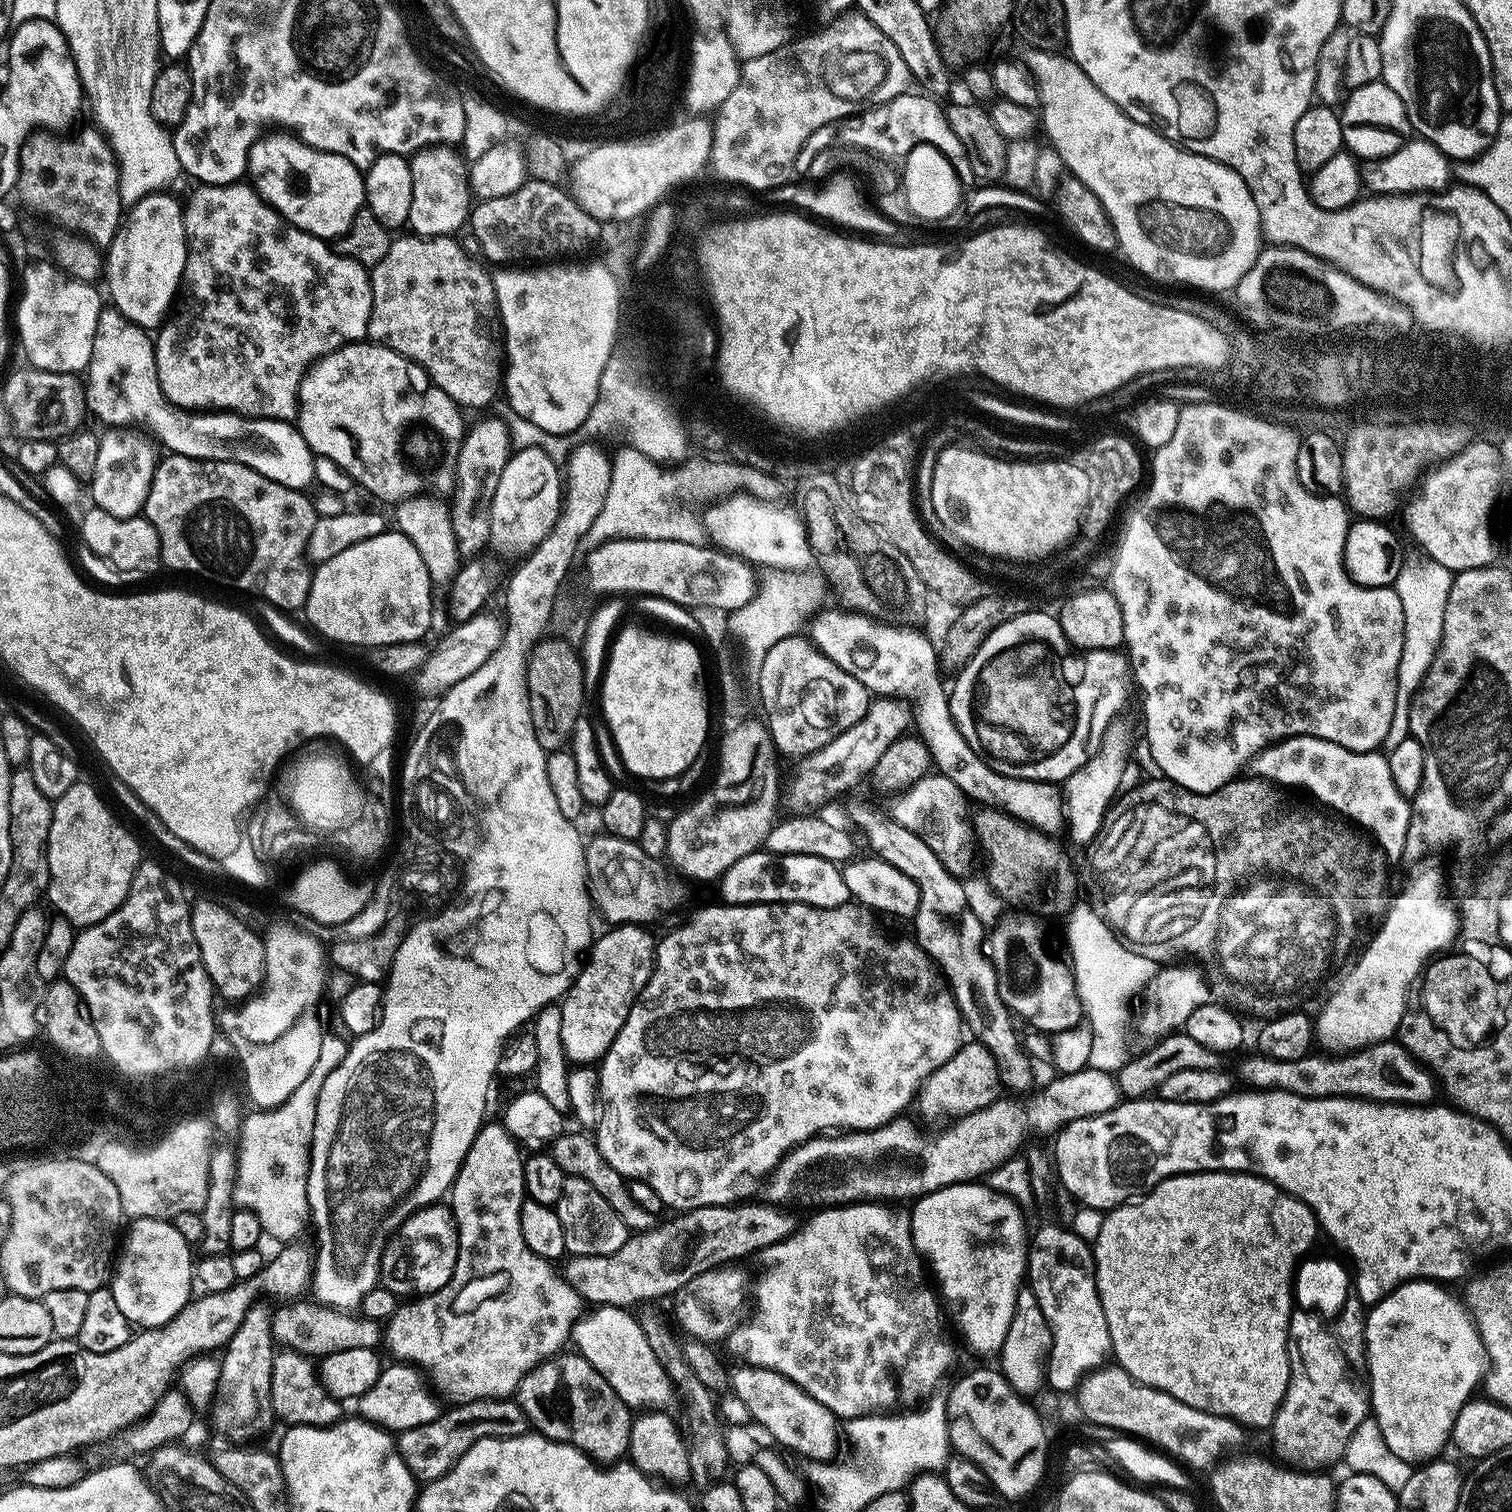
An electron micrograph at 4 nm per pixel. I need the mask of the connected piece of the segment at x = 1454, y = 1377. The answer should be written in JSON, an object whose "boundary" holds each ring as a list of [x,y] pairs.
{"boundary":[[[1409,1280],[1407,1284],[1400,1284],[1391,1294],[1379,1300],[1377,1304],[1371,1305],[1367,1309],[1368,1317],[1364,1320],[1364,1348],[1368,1351],[1368,1376],[1370,1381],[1371,1395],[1371,1415],[1378,1422],[1378,1430],[1382,1430],[1382,1438],[1386,1438],[1386,1446],[1390,1446],[1390,1450],[1394,1450],[1394,1454],[1398,1454],[1398,1458],[1402,1458],[1408,1464],[1419,1466],[1427,1461],[1437,1459],[1441,1455],[1440,1452],[1444,1447],[1449,1447],[1452,1439],[1452,1427],[1458,1418],[1458,1414],[1464,1409],[1464,1403],[1473,1399],[1475,1390],[1483,1381],[1488,1364],[1488,1353],[1484,1351],[1484,1343],[1476,1330],[1476,1324],[1472,1320],[1472,1315],[1468,1312],[1467,1307],[1461,1302],[1461,1299],[1451,1296],[1447,1292],[1447,1287],[1441,1286],[1439,1283],[1430,1280]]]}

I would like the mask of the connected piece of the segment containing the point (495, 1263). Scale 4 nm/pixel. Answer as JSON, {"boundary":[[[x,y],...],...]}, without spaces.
{"boundary":[[[485,1123],[484,1127],[474,1138],[470,1150],[466,1154],[460,1172],[456,1175],[456,1181],[452,1183],[450,1189],[450,1207],[452,1217],[456,1219],[456,1228],[460,1245],[458,1246],[458,1258],[454,1266],[454,1274],[442,1290],[432,1292],[428,1296],[417,1296],[401,1303],[396,1309],[396,1313],[386,1321],[382,1328],[382,1344],[388,1347],[391,1359],[396,1362],[415,1366],[430,1381],[431,1387],[435,1389],[441,1397],[452,1400],[453,1405],[465,1404],[471,1400],[502,1400],[511,1397],[515,1393],[516,1387],[522,1382],[522,1378],[527,1372],[533,1372],[535,1368],[543,1364],[545,1360],[551,1360],[553,1356],[561,1351],[564,1343],[569,1343],[572,1329],[576,1327],[576,1321],[582,1315],[582,1299],[572,1288],[563,1275],[555,1272],[553,1261],[542,1258],[526,1246],[526,1238],[522,1238],[522,1222],[520,1221],[520,1211],[526,1199],[524,1190],[524,1161],[525,1157],[520,1156],[521,1145],[505,1130],[503,1123]]]}

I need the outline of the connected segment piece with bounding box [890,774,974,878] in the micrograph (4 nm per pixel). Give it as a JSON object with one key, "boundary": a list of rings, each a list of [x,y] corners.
{"boundary":[[[927,774],[896,799],[898,800],[890,814],[898,824],[920,836],[948,872],[959,878],[966,877],[972,866],[972,854],[968,843],[973,843],[974,834],[971,827],[966,827],[963,822],[964,815],[970,807],[964,792],[945,776]]]}

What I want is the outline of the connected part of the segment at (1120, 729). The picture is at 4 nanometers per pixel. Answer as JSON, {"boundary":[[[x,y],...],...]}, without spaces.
{"boundary":[[[1116,722],[1114,738],[1102,738],[1100,749],[1089,755],[1087,762],[1068,776],[1062,795],[1065,799],[1066,826],[1072,839],[1080,844],[1088,843],[1101,833],[1107,812],[1121,791],[1128,762],[1131,763],[1134,735],[1124,722]]]}

